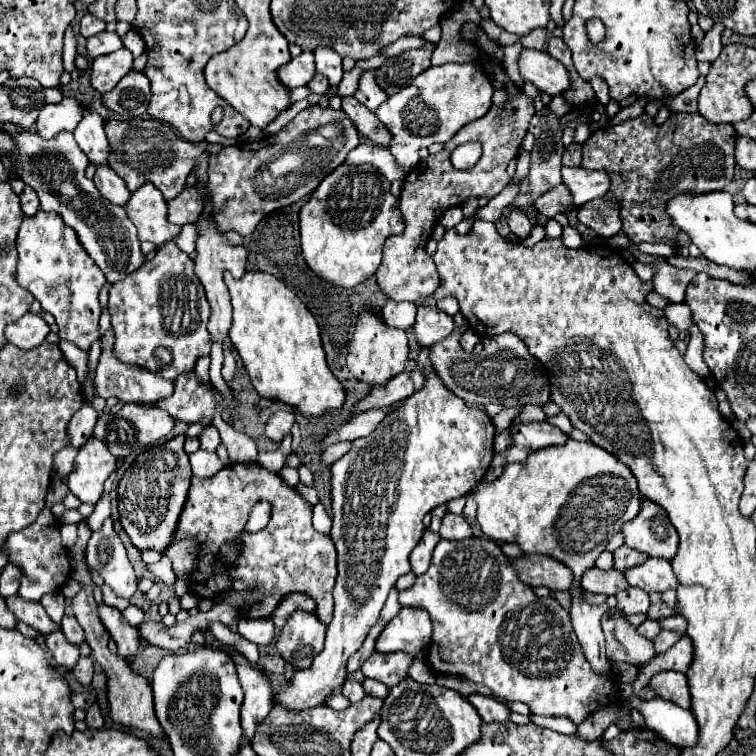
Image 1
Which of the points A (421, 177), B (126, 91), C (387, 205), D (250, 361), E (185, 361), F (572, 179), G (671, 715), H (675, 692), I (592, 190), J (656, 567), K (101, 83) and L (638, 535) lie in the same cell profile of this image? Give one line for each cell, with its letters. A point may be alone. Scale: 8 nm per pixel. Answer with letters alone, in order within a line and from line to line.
A
B
C
D
E
F I
G
H
J
K
L

